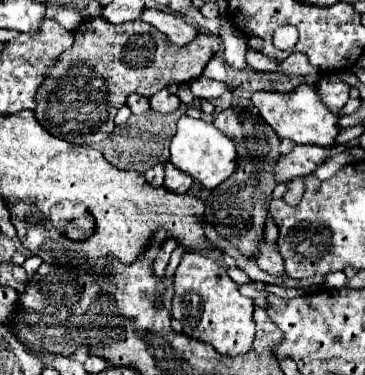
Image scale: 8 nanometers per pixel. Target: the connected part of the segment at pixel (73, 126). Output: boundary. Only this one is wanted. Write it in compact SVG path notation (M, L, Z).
M101 17L85 19L73 35L73 47L65 51L65 55L61 55L61 59L57 59L53 67L49 67L45 83L41 83L41 87L37 89L35 117L53 137L59 137L75 145L95 145L103 141L113 131L113 119L117 111L125 105L127 95L139 93L143 97L151 97L173 83L189 83L201 75L205 65L219 51L219 37L215 35L199 33L197 39L193 39L189 45L177 47L175 43L169 43L169 39L161 35L161 31L157 31L153 25L141 19L127 21L121 25L113 25Z

